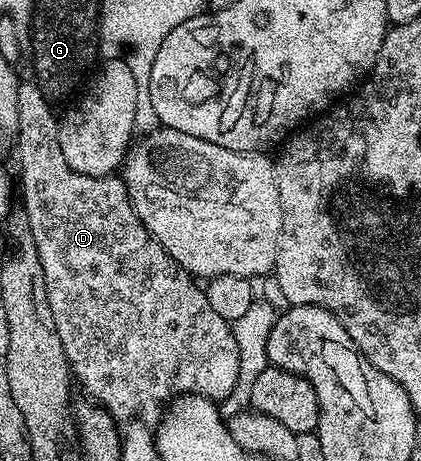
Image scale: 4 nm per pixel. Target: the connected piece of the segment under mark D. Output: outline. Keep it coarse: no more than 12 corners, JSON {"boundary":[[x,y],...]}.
{"boundary":[[18,87],[20,202],[71,375],[116,420],[226,398],[231,323]]}

